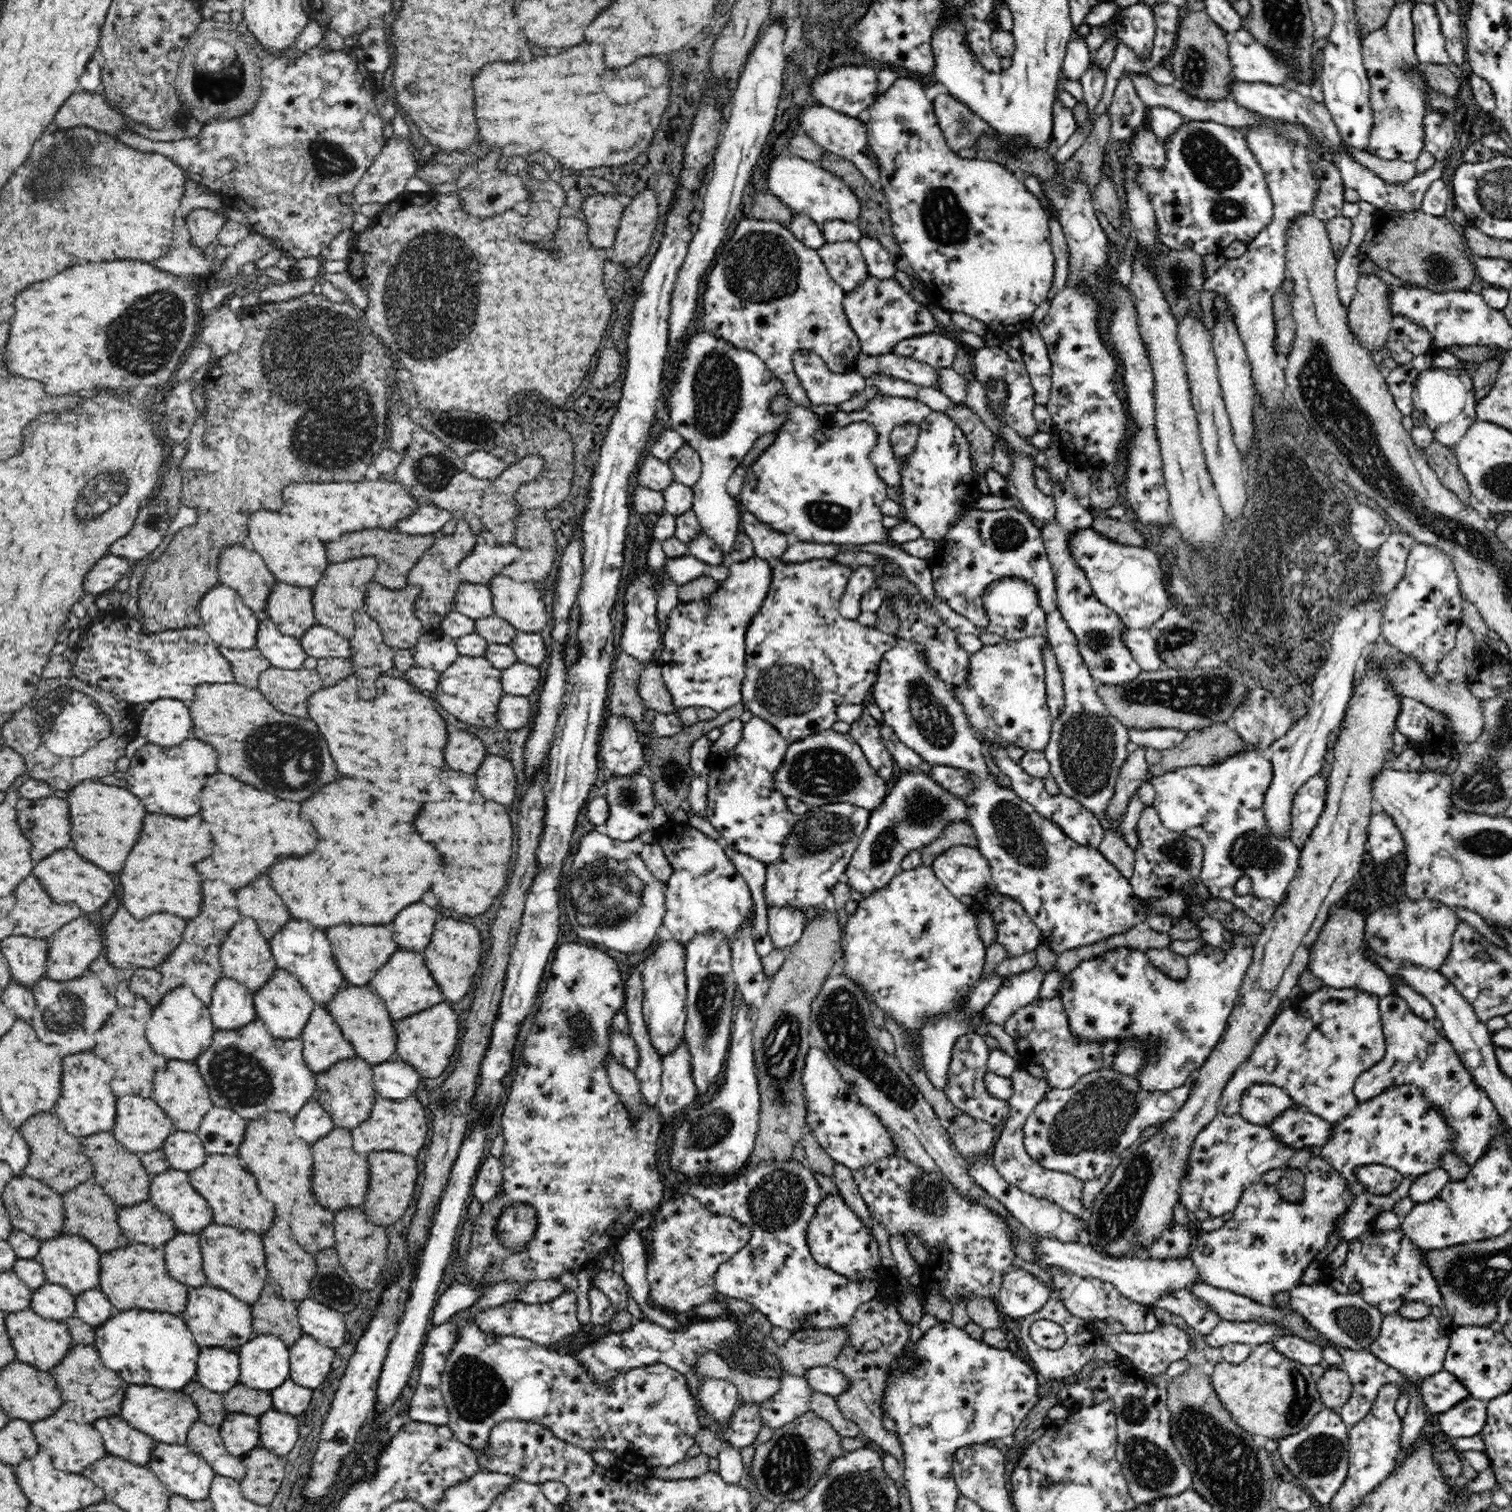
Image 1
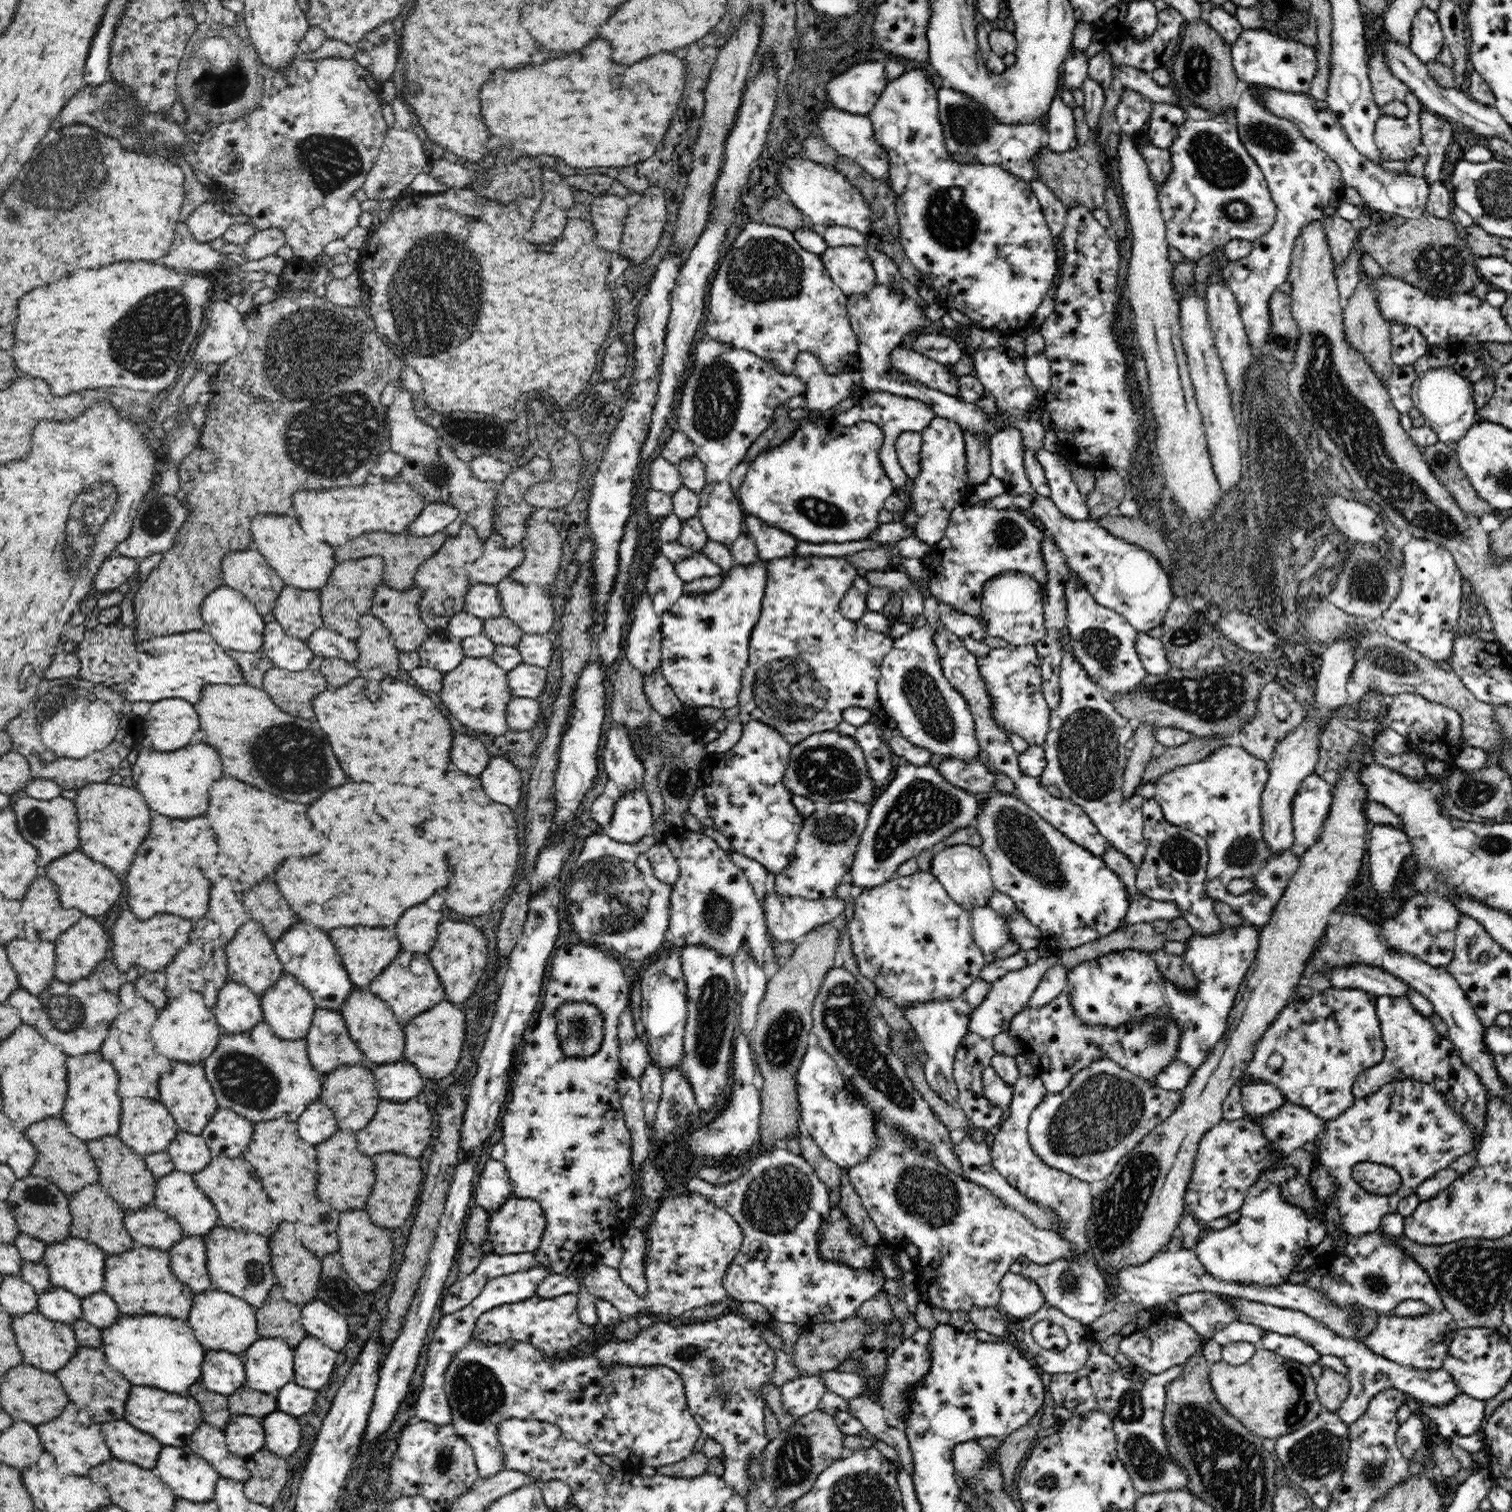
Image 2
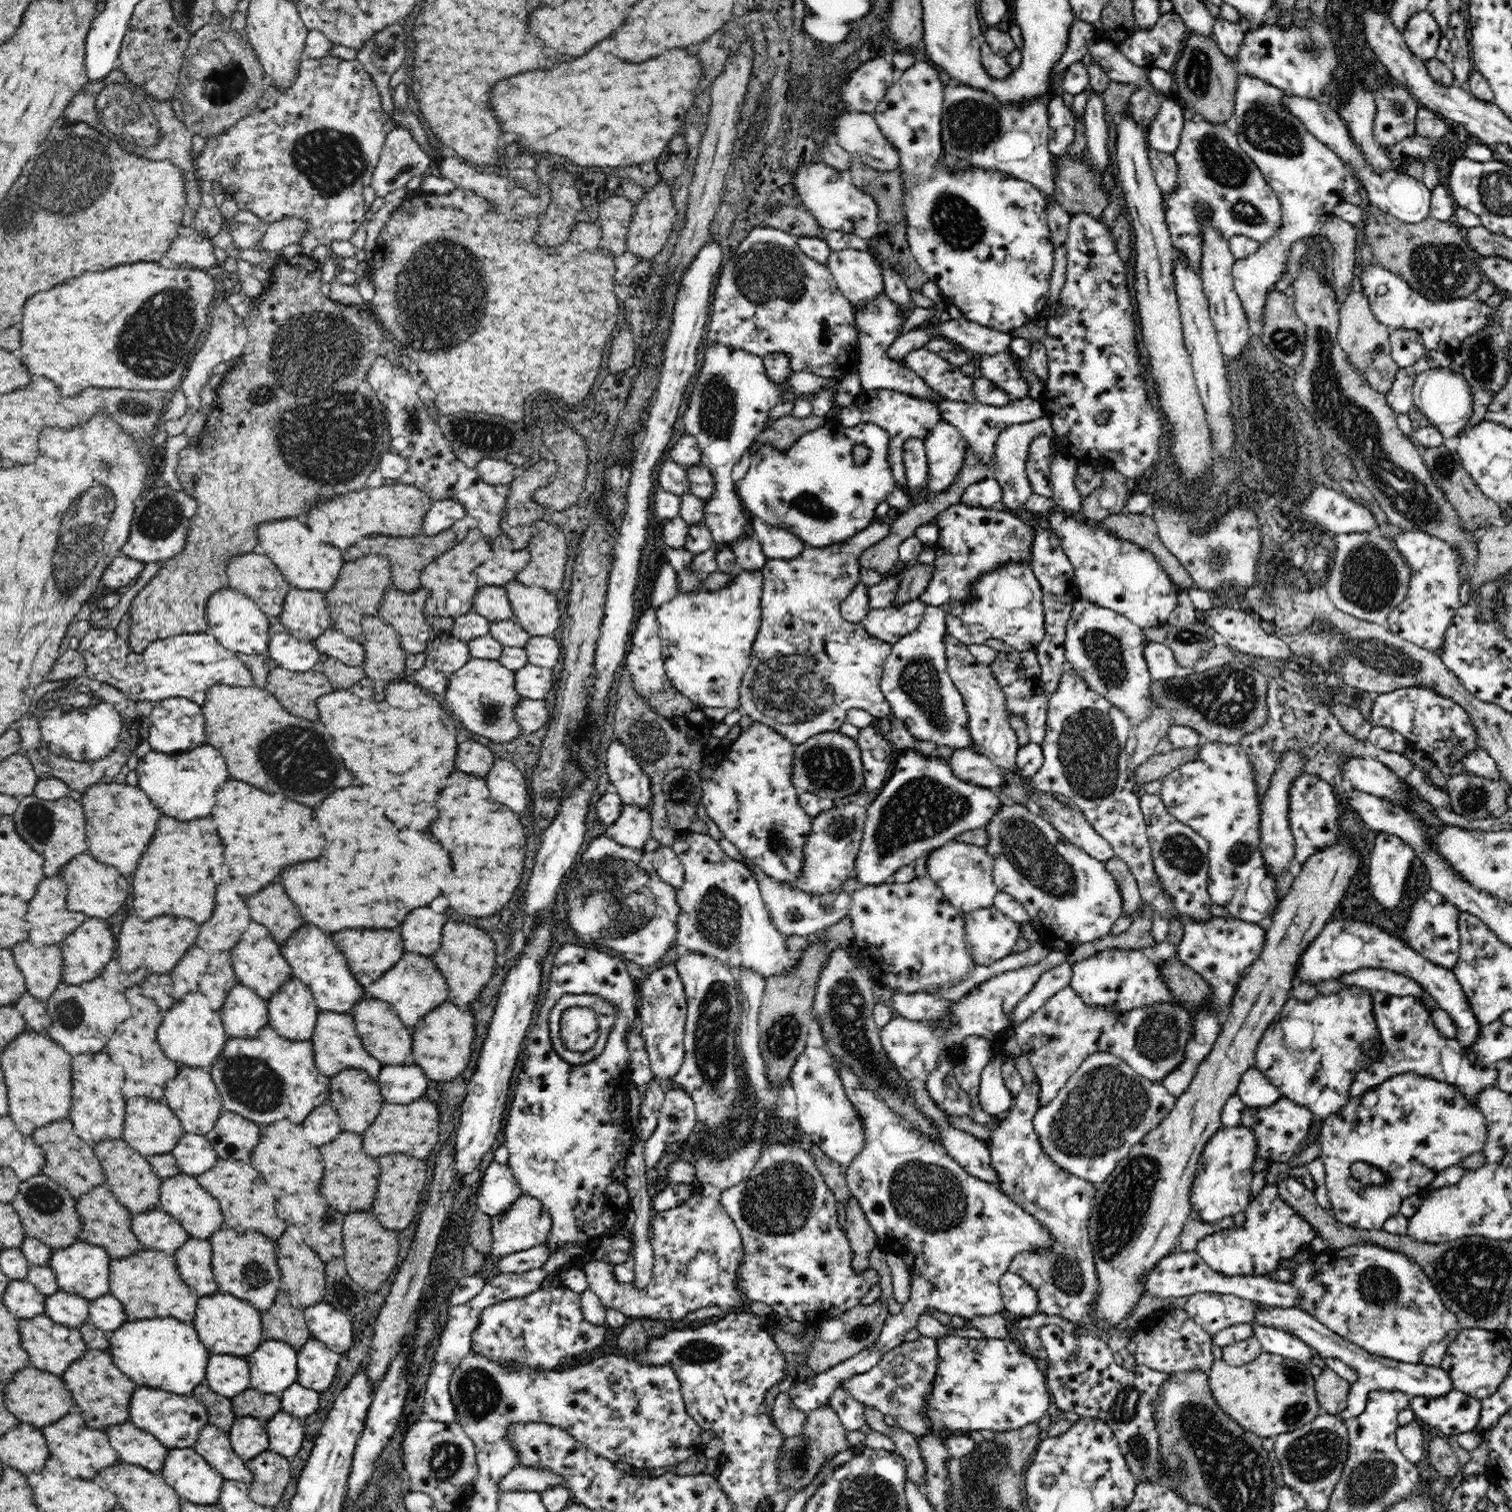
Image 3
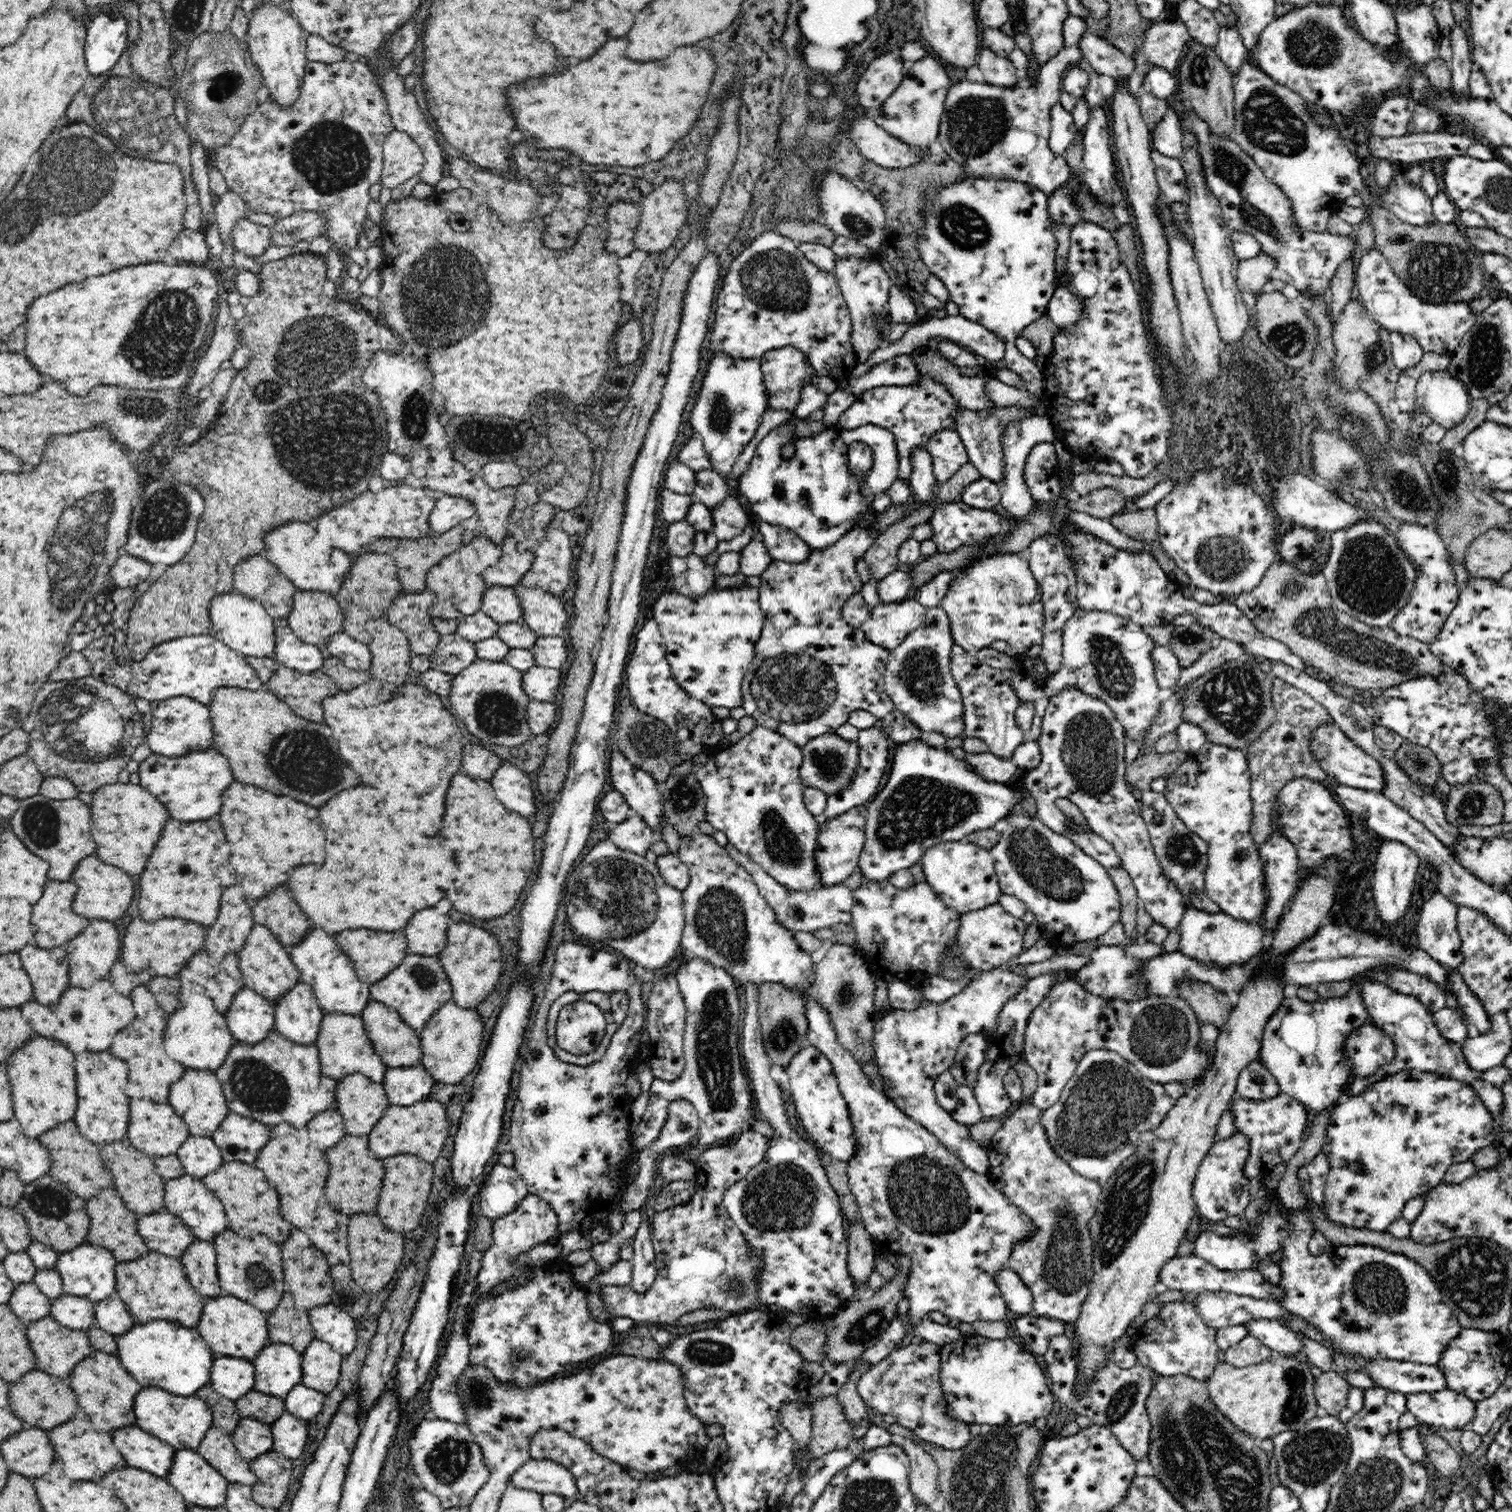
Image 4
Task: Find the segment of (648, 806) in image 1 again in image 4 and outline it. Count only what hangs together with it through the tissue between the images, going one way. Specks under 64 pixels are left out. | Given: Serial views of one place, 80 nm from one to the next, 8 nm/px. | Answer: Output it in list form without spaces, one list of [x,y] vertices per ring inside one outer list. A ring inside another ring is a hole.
[[[631,813],[624,822],[612,825],[610,840],[622,850],[628,850],[634,854],[645,856],[648,848],[661,840],[659,833],[655,833],[642,816]]]

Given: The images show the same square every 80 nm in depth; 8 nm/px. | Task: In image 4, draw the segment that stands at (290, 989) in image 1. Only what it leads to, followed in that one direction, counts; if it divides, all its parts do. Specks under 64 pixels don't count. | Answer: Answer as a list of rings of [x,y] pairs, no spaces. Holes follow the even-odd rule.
[[[299,981],[274,1003],[275,1030],[298,1043],[315,1044],[325,1013],[310,985]]]

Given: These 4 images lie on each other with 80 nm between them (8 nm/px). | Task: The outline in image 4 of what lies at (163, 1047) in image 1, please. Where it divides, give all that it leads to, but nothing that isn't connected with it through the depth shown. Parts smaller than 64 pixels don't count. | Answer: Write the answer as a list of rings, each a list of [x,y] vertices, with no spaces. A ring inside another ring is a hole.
[[[194,993],[183,999],[180,1008],[168,1018],[165,1030],[164,1046],[168,1056],[188,1069],[214,1073],[225,1062],[230,1048],[236,1042],[227,1029],[226,1014],[218,1012],[214,1002],[206,994]]]

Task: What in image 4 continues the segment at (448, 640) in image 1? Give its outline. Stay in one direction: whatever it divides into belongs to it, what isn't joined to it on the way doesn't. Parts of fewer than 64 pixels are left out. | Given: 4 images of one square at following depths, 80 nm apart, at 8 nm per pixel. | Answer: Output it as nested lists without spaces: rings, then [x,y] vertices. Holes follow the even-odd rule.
[[[448,634],[440,636],[438,648],[430,654],[431,669],[456,676],[468,666],[471,666],[478,658],[476,645],[462,636]]]

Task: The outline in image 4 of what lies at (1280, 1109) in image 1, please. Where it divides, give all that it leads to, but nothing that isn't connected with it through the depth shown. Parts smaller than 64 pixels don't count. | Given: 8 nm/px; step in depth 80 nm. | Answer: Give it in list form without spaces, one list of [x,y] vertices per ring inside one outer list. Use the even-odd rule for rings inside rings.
[[[1254,1061],[1242,1070],[1238,1080],[1236,1095],[1250,1101],[1266,1101],[1280,1094],[1276,1080],[1260,1062]]]

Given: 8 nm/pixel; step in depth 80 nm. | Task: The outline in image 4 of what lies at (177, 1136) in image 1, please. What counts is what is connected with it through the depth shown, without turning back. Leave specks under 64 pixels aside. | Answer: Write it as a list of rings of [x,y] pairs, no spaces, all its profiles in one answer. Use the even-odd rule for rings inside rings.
[[[191,1135],[178,1148],[176,1156],[182,1163],[186,1174],[198,1179],[218,1170],[225,1160],[216,1143],[208,1137]]]

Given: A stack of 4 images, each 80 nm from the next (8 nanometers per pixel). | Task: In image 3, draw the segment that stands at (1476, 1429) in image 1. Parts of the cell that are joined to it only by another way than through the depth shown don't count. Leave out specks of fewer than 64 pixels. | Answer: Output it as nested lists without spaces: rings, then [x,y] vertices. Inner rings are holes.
[[[1452,1389],[1438,1398],[1409,1397],[1417,1420],[1442,1432],[1442,1436],[1474,1431],[1480,1418],[1481,1401]]]

